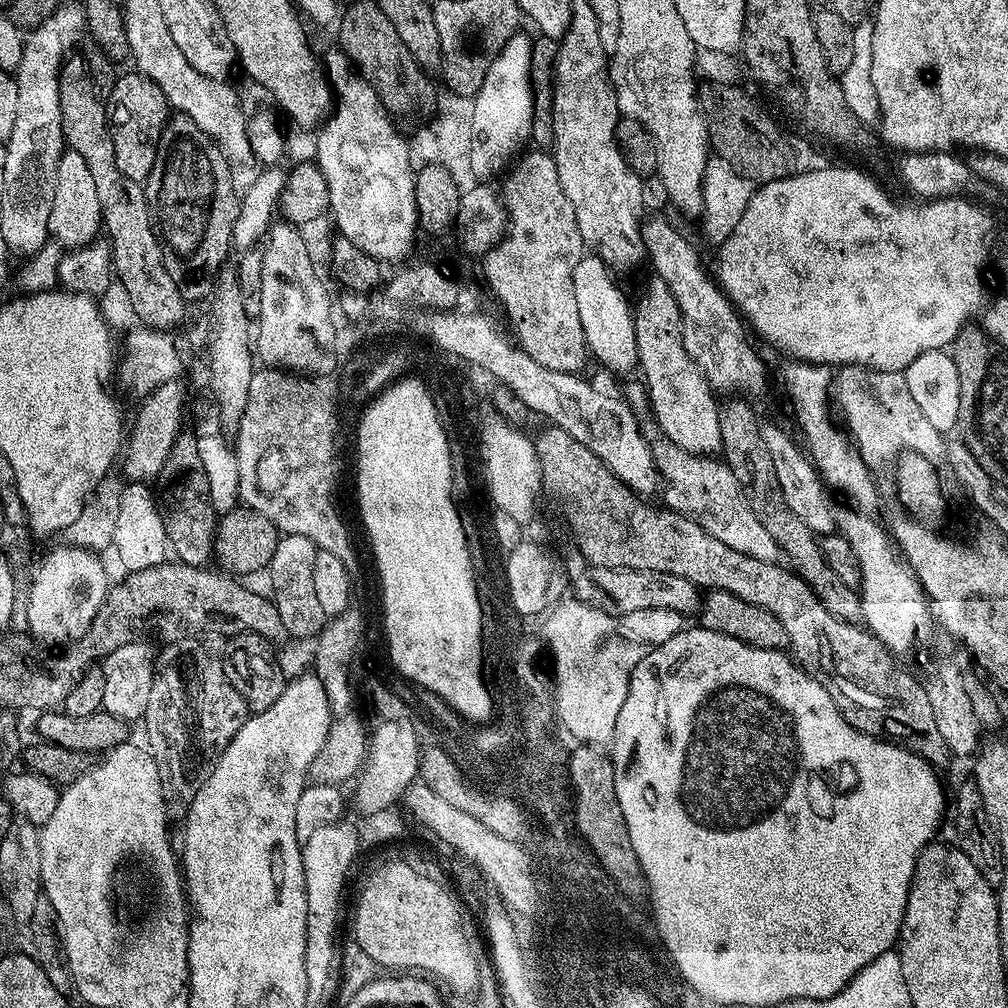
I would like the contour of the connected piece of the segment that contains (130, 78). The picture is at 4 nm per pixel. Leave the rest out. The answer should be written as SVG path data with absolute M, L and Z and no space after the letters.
M131 70L117 75L114 90L107 97L108 123L112 126L114 138L114 159L118 162L118 170L126 174L126 178L134 178L134 182L144 184L150 170L154 170L154 158L158 154L158 142L162 138L162 130L168 125L170 105L166 94L149 76L139 70Z

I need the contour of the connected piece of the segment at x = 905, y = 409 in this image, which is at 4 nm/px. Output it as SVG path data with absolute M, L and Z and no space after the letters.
M846 364L834 376L834 400L844 411L847 435L869 469L895 458L899 452L920 458L943 457L945 437L922 415L914 403L903 372L887 372L863 364Z

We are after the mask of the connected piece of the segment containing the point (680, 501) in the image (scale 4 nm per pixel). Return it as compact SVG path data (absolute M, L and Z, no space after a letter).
M665 438L653 439L651 445L656 469L665 484L663 503L667 507L697 522L702 530L739 553L772 563L779 563L783 559L781 548L755 517L745 491L731 473L730 466L719 459L716 461L712 456L695 456Z

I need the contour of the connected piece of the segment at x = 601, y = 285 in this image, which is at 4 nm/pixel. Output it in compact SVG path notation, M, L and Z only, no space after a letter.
M591 254L584 255L574 270L574 298L578 302L578 318L582 318L584 340L589 353L597 356L612 372L628 372L637 367L636 321L630 300L620 293L612 281L613 273L604 261Z

